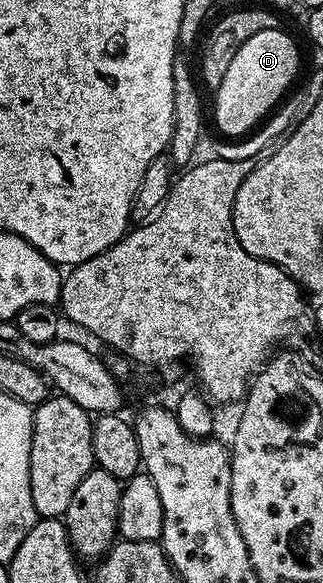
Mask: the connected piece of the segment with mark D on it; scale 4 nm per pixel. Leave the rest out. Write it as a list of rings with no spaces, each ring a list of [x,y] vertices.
[[[280,28],[258,32],[255,36],[247,39],[230,56],[230,63],[227,70],[223,72],[222,82],[215,89],[217,99],[213,102],[213,118],[217,121],[217,126],[223,133],[235,134],[231,136],[248,135],[286,97],[287,91],[285,92],[285,89],[292,84],[293,77],[296,76],[297,69],[301,66],[301,54],[297,51],[296,40],[285,30],[285,28]]]

